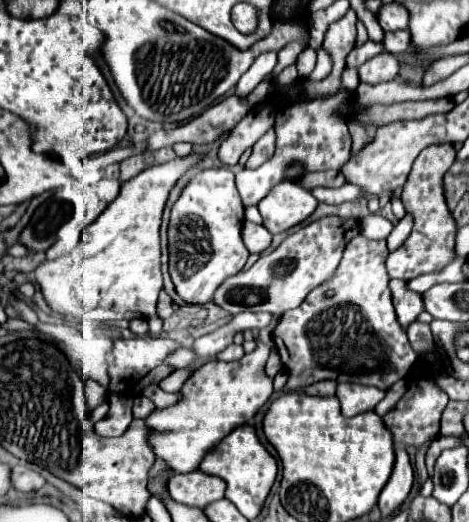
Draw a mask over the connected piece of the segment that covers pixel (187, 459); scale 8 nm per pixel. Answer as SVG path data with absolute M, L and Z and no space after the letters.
M257 341L257 347L253 353L243 355L239 361L231 361L231 363L223 363L223 361L209 361L205 365L201 365L191 379L183 385L181 389L181 401L173 407L167 409L155 409L153 413L149 413L149 417L145 419L147 429L151 429L149 433L149 445L151 449L155 449L155 455L161 457L169 469L173 473L191 473L199 467L203 455L213 449L223 437L227 437L235 427L251 421L255 417L255 413L267 403L267 399L273 393L273 379L265 375L265 361L269 357L269 347L261 341Z

